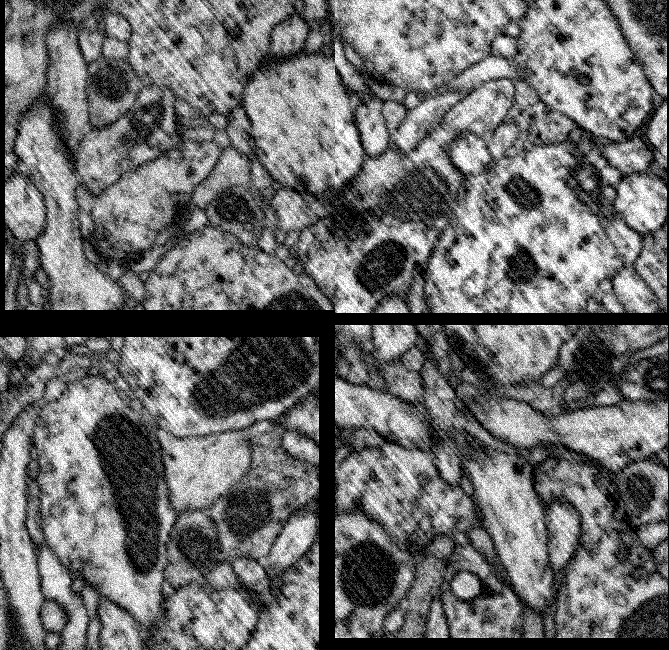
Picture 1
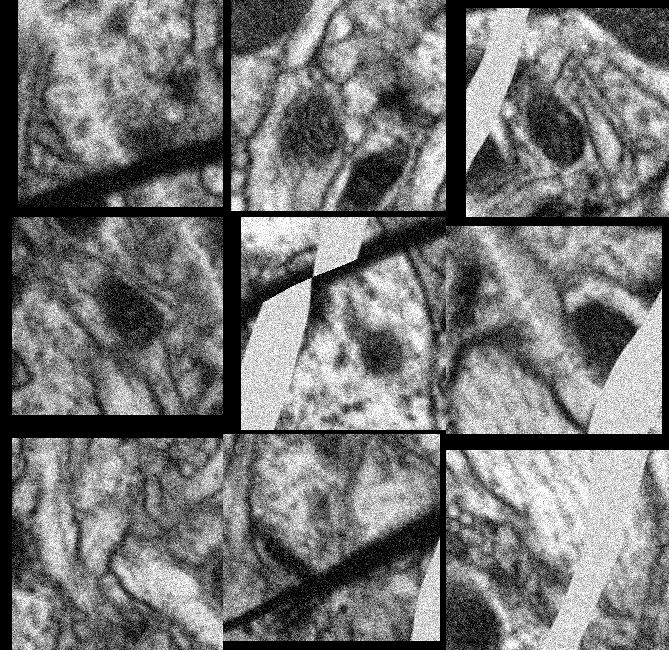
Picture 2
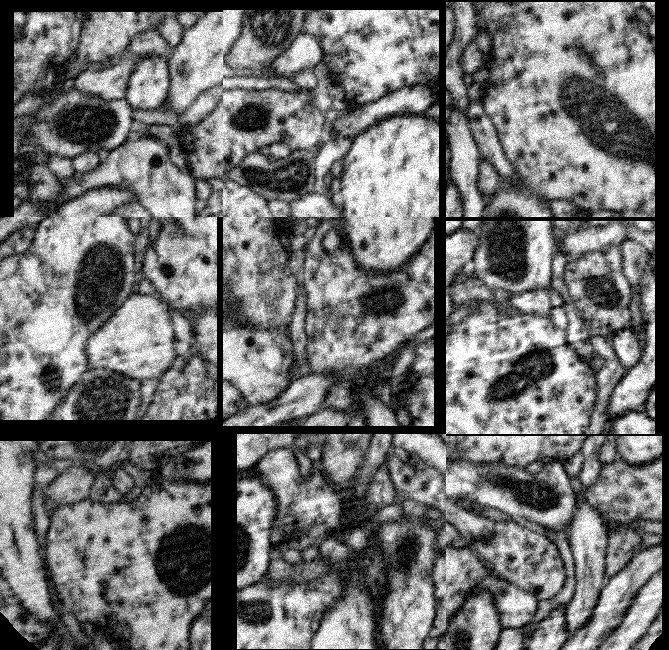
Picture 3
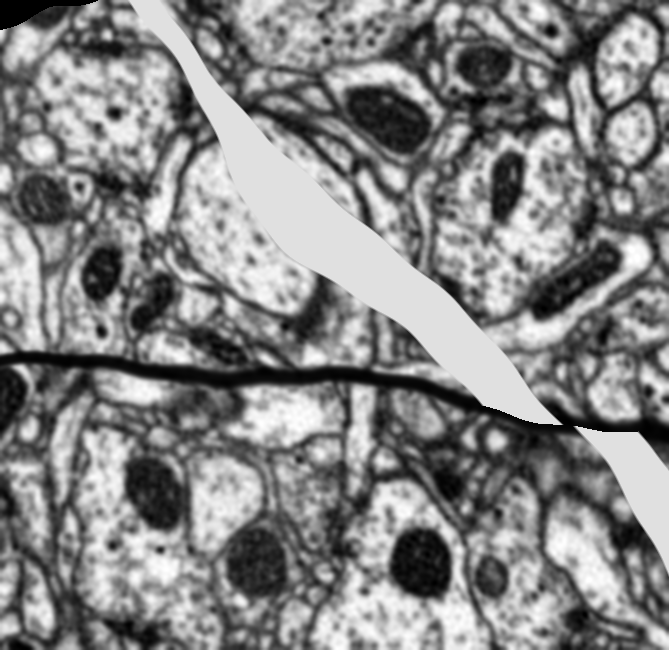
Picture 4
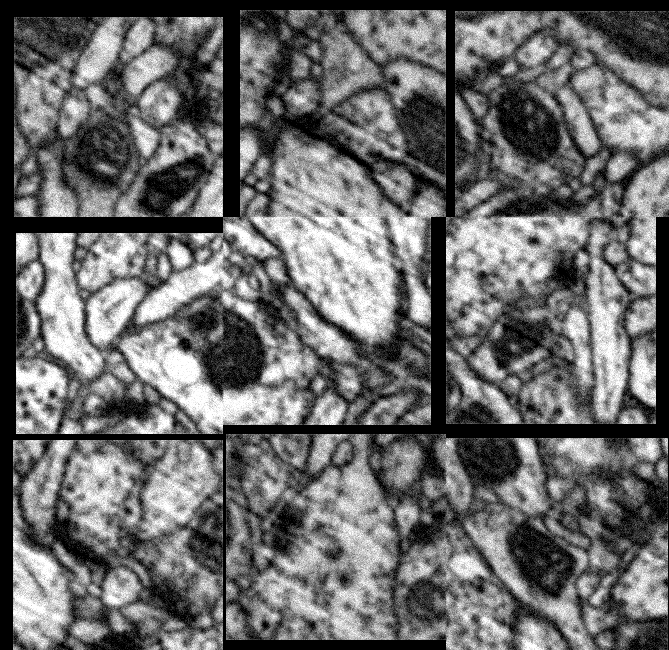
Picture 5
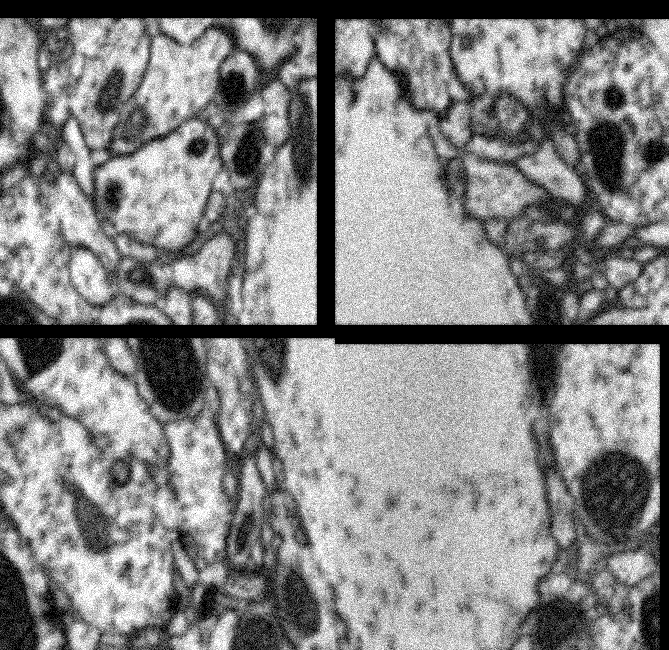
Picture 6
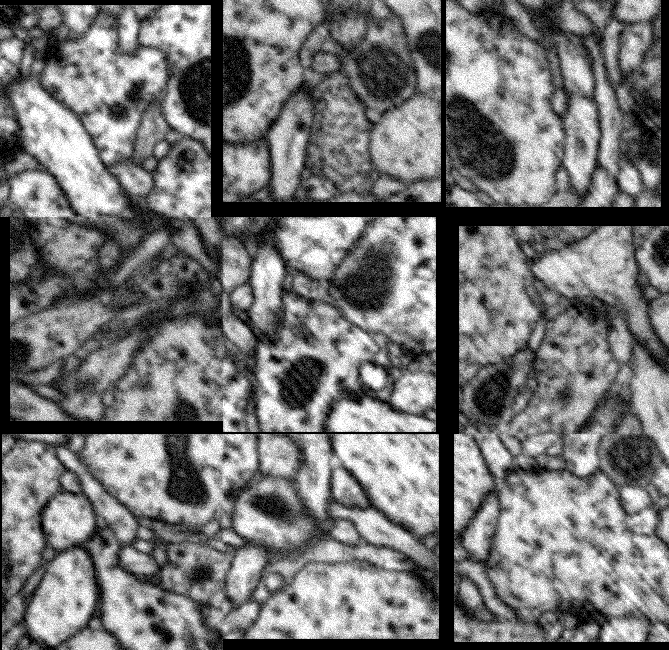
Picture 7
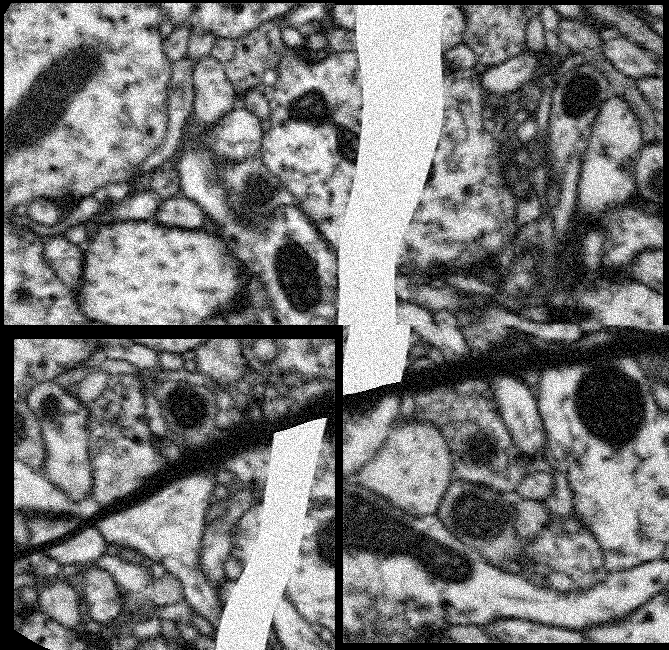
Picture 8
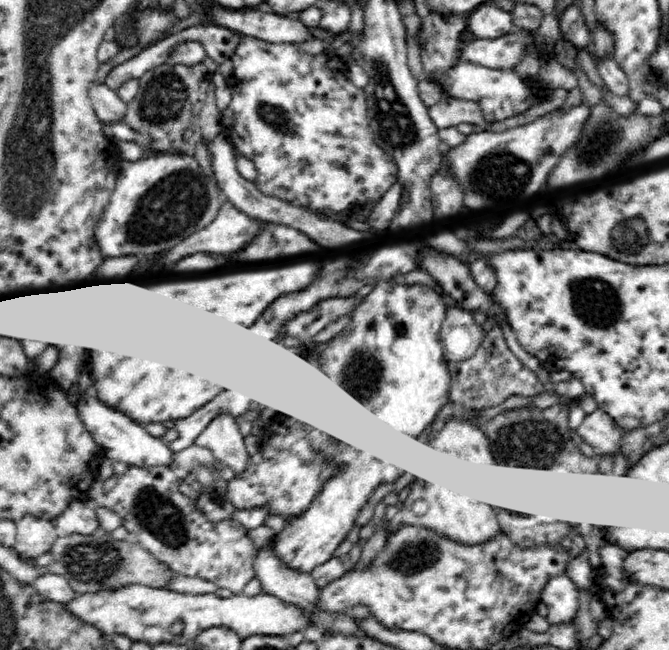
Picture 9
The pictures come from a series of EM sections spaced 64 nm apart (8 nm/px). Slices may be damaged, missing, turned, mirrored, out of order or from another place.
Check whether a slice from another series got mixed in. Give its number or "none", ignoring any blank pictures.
6

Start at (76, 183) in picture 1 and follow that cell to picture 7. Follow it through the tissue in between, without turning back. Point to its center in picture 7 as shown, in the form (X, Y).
(600, 265)

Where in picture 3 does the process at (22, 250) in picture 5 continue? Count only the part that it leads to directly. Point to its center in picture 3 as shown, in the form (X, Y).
(113, 86)

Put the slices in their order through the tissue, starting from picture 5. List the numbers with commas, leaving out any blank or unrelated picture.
5, 2, 9, 4, 3, 7, 8, 1

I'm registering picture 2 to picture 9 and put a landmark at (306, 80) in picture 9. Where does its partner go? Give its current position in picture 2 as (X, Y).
(160, 55)

